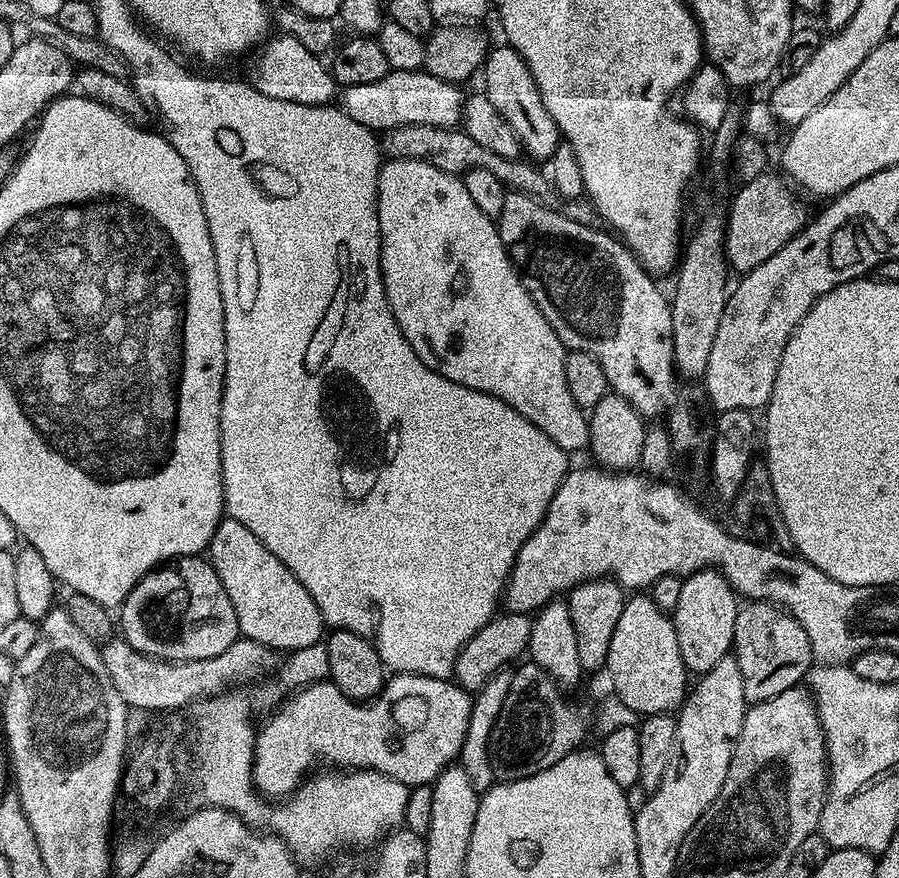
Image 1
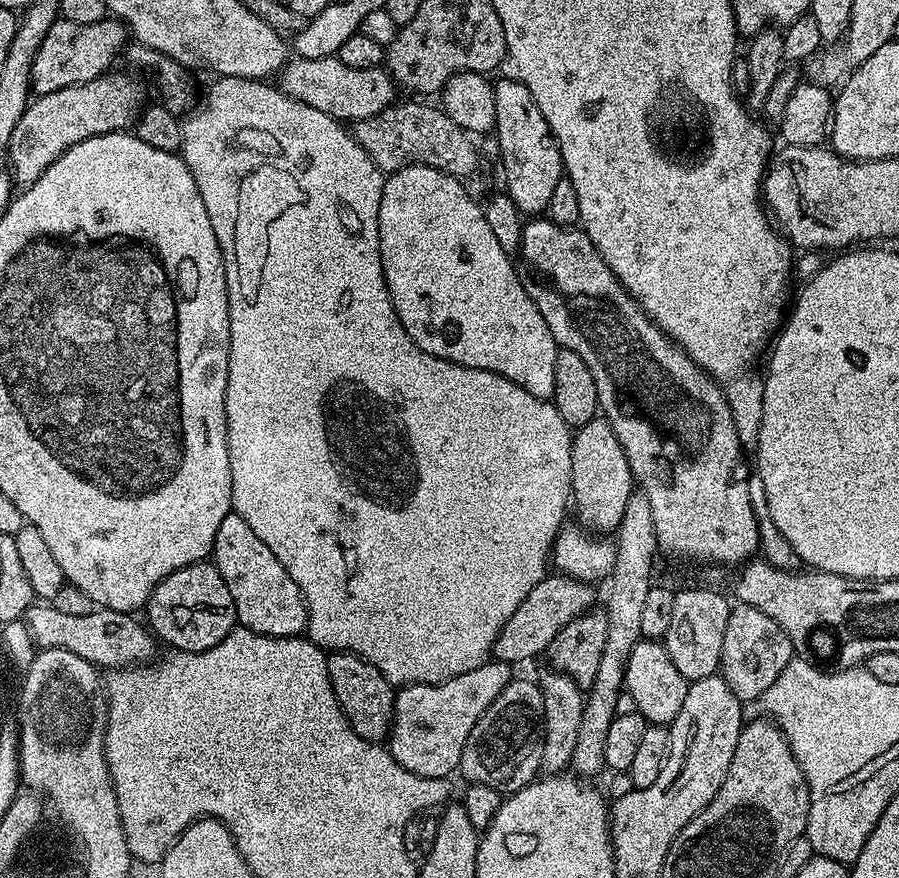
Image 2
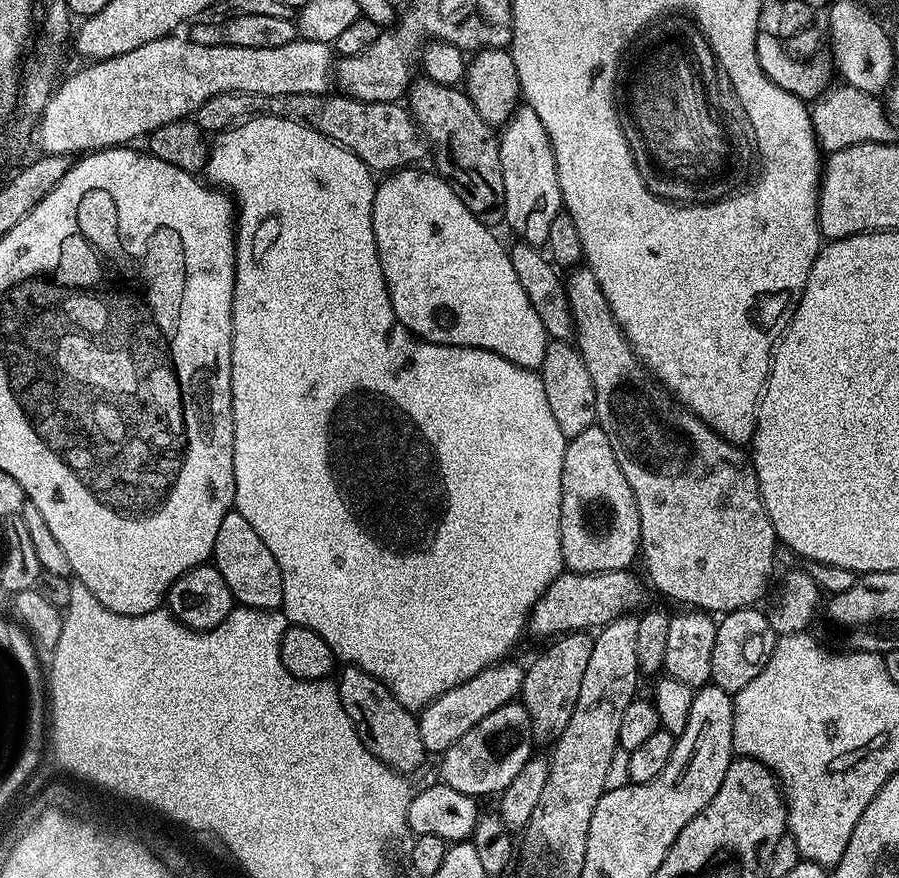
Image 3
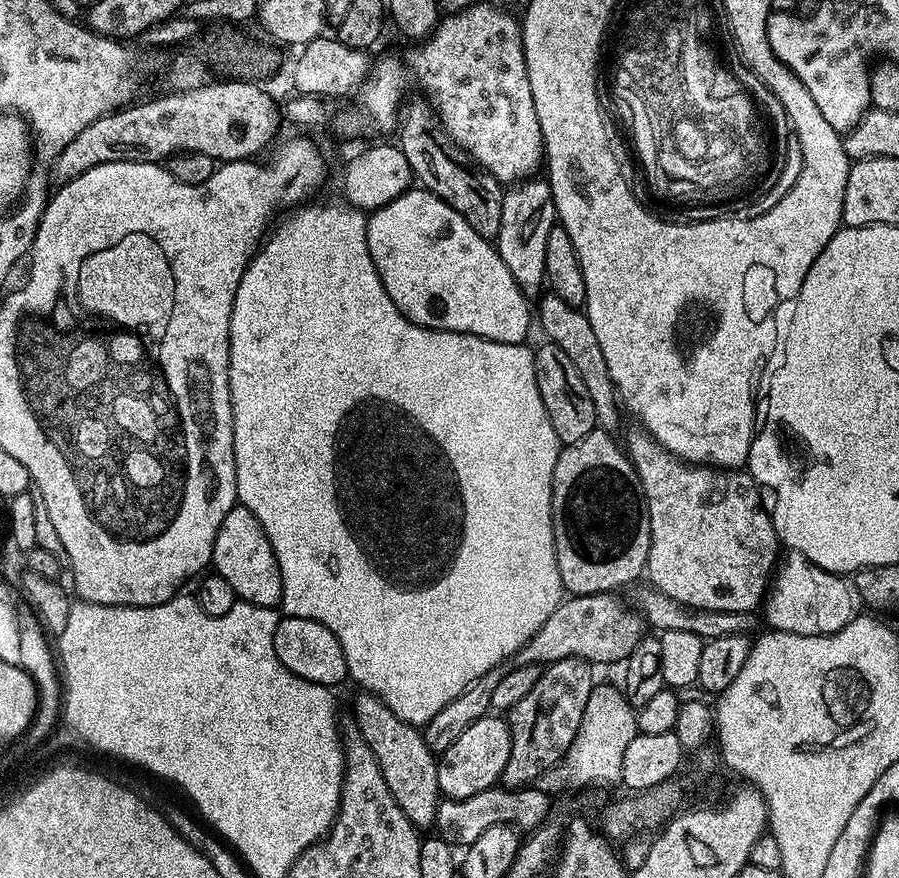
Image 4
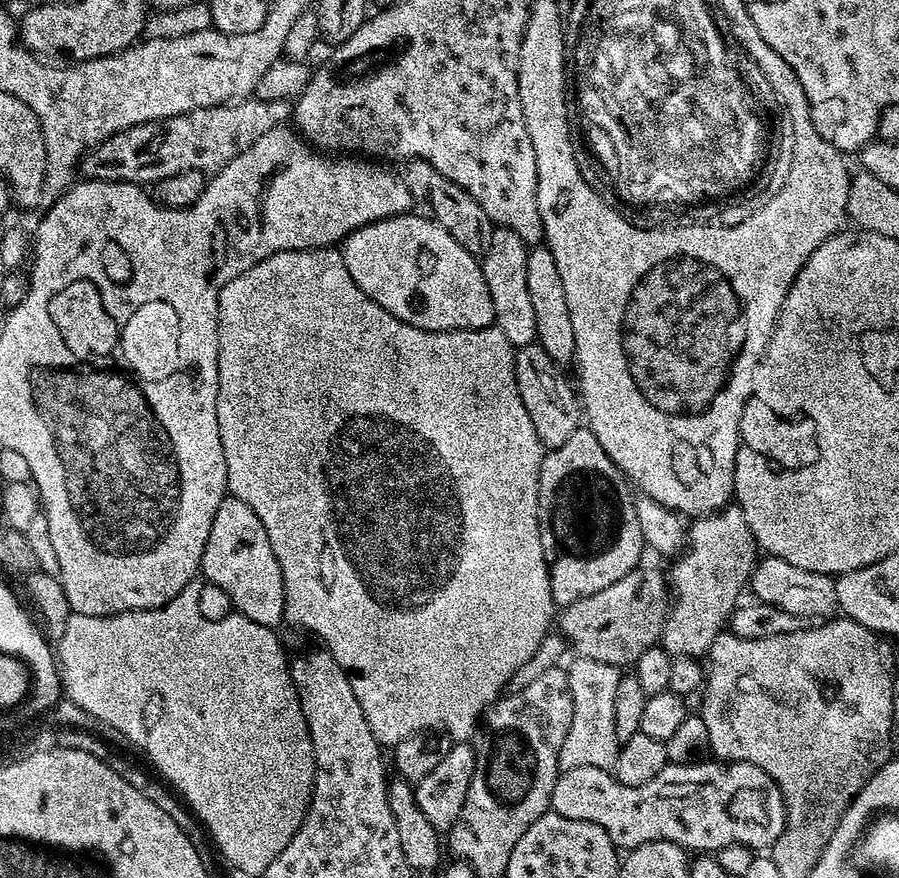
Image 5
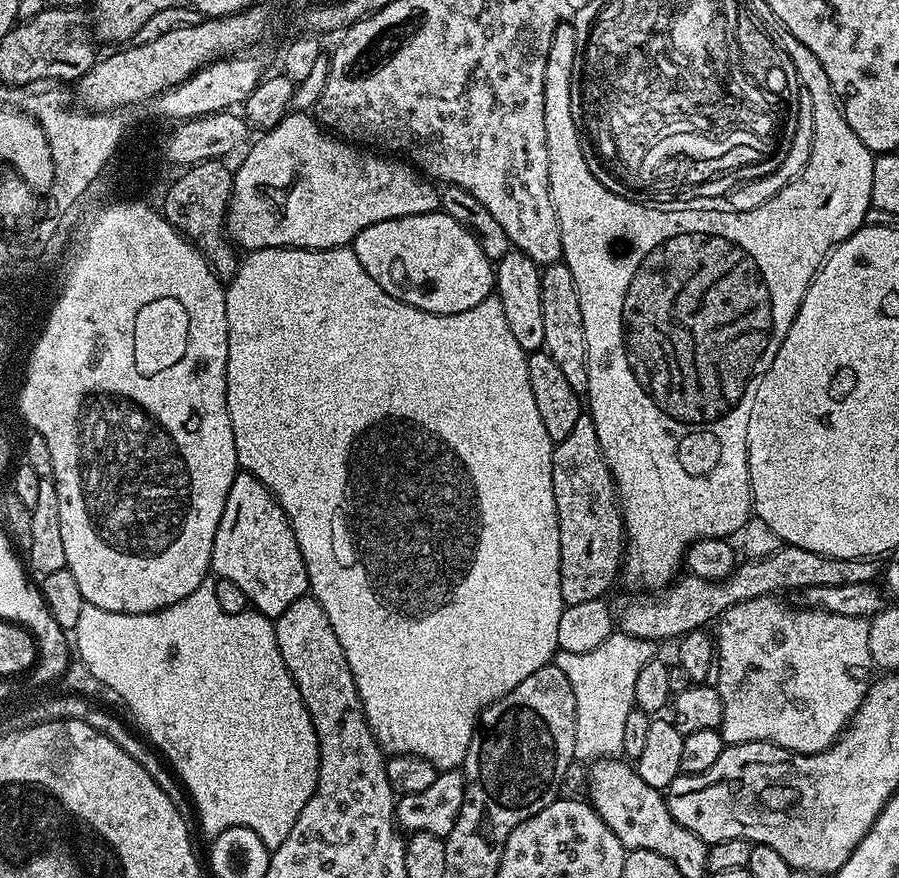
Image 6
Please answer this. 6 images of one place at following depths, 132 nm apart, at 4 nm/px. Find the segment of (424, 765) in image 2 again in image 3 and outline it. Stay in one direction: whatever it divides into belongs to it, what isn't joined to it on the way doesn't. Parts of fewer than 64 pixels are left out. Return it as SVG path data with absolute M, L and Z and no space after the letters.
M508 663L491 664L489 668L474 674L474 678L454 686L454 690L446 690L446 694L432 700L422 709L418 716L420 733L425 749L429 753L444 753L447 748L454 746L454 742L458 742L458 738L462 738L462 734L466 734L466 730L478 726L478 722L486 718L486 714L494 714L498 706L511 704L519 697L524 681L524 668Z

